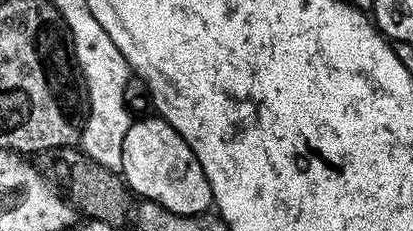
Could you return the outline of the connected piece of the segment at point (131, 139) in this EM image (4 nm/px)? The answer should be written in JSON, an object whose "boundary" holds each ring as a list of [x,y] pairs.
{"boundary":[[[138,117],[131,122],[124,137],[120,174],[135,196],[156,201],[164,209],[172,209],[172,213],[200,215],[211,210],[214,202],[208,177],[204,177],[196,153],[161,117]]]}

